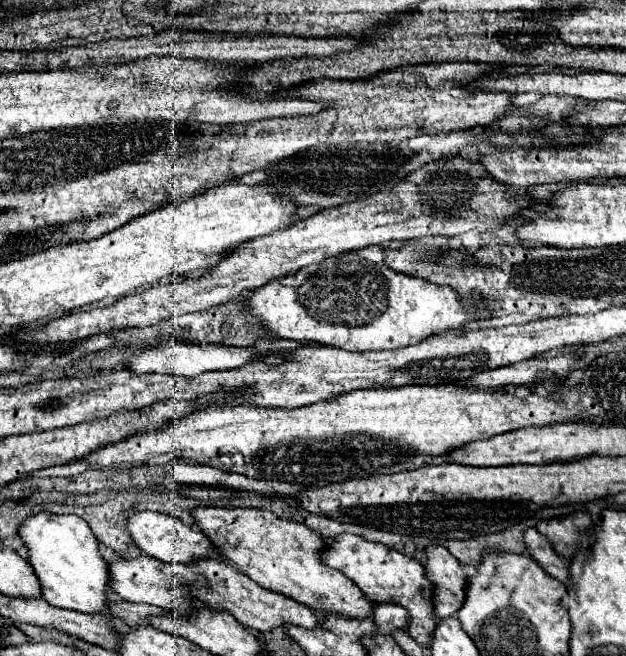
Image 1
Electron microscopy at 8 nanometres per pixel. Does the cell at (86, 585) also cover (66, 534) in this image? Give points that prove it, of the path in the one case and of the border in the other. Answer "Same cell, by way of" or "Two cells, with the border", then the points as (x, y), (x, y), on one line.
Same cell, by way of (77, 560)

